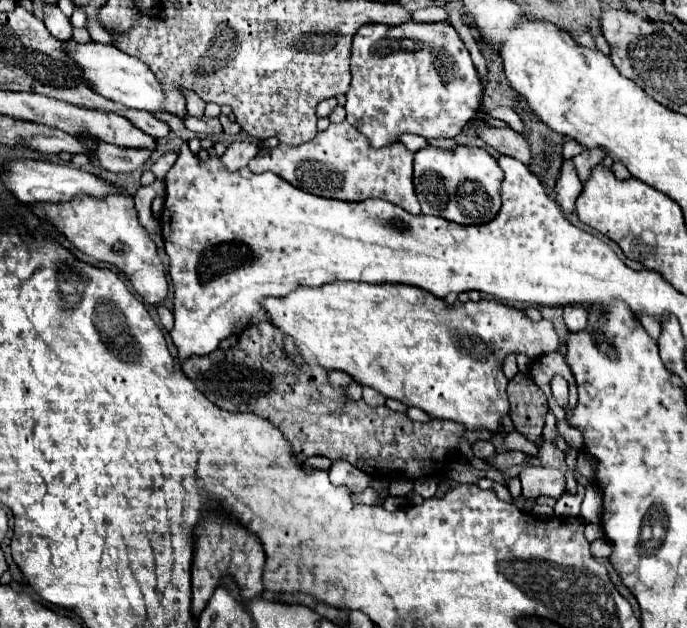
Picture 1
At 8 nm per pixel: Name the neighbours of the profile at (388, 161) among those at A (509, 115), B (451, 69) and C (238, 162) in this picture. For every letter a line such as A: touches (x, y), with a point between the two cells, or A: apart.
A: apart
B: touches (367, 139)
C: touches (254, 156)

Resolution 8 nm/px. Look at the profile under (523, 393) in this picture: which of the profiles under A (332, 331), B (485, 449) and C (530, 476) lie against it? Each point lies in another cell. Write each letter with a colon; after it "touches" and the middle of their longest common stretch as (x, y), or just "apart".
A: touches (508, 399)
B: apart
C: apart

